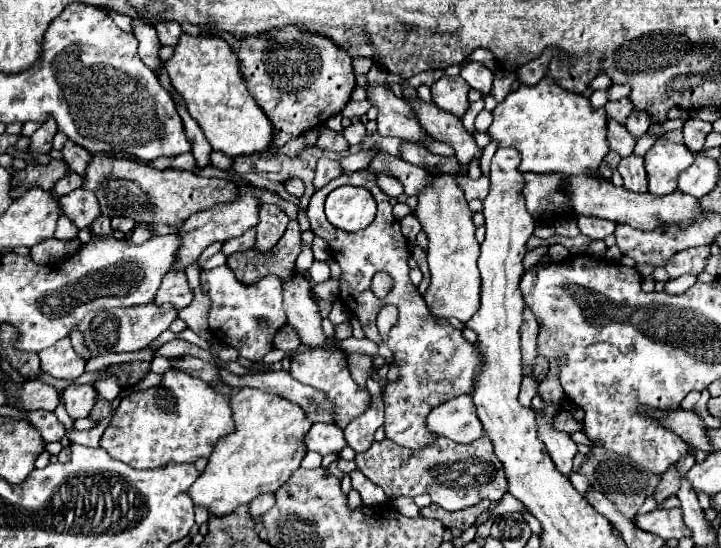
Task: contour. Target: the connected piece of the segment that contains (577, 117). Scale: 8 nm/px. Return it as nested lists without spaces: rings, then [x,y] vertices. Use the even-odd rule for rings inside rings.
[[[548,77],[540,79],[536,85],[526,87],[520,85],[520,89],[512,91],[502,103],[496,105],[496,109],[492,111],[494,121],[488,127],[488,137],[498,141],[498,147],[514,147],[522,161],[518,165],[518,169],[522,173],[530,171],[530,173],[564,173],[564,175],[580,175],[580,173],[596,173],[602,159],[606,157],[608,143],[604,139],[604,123],[606,123],[606,113],[604,109],[590,109],[590,101],[582,95],[574,95],[568,93],[560,87],[556,87],[556,83]]]

